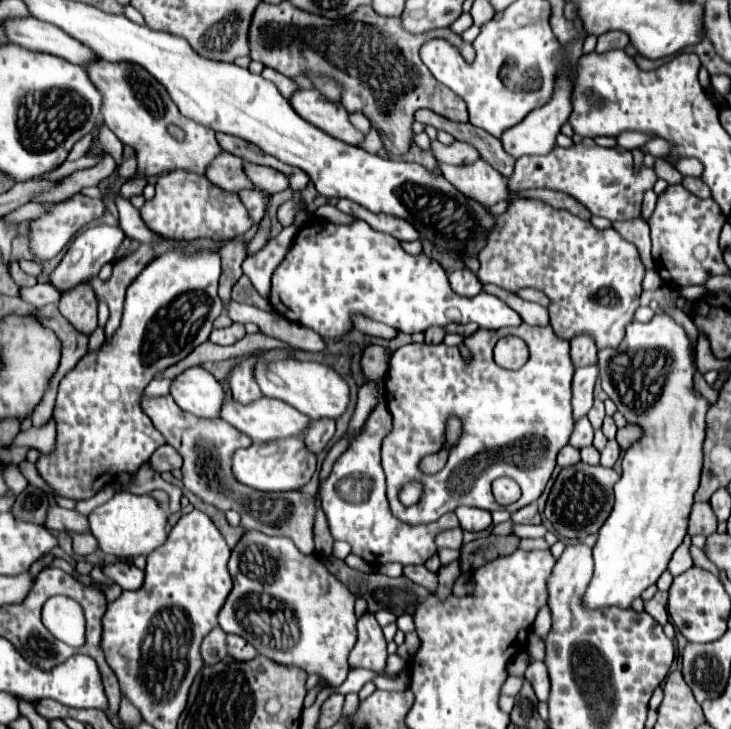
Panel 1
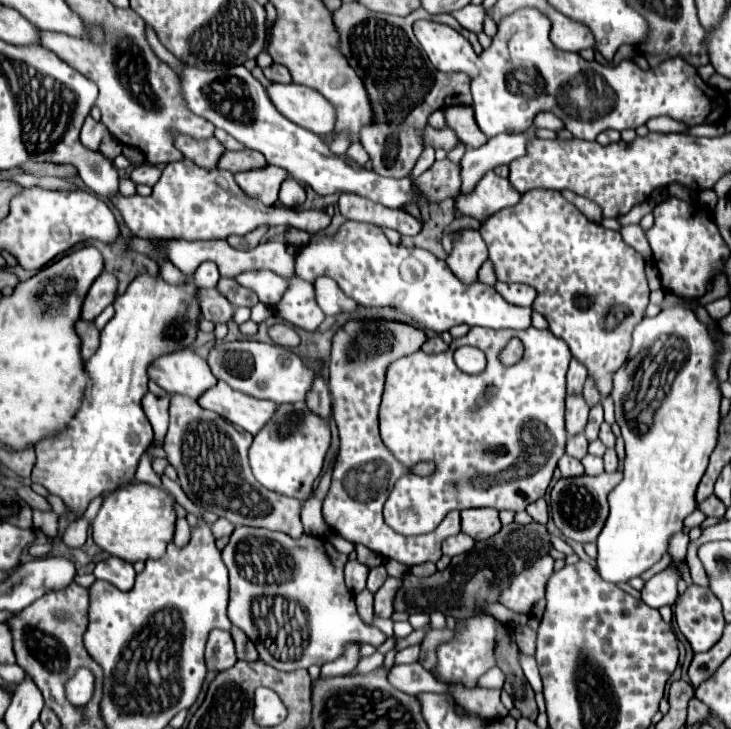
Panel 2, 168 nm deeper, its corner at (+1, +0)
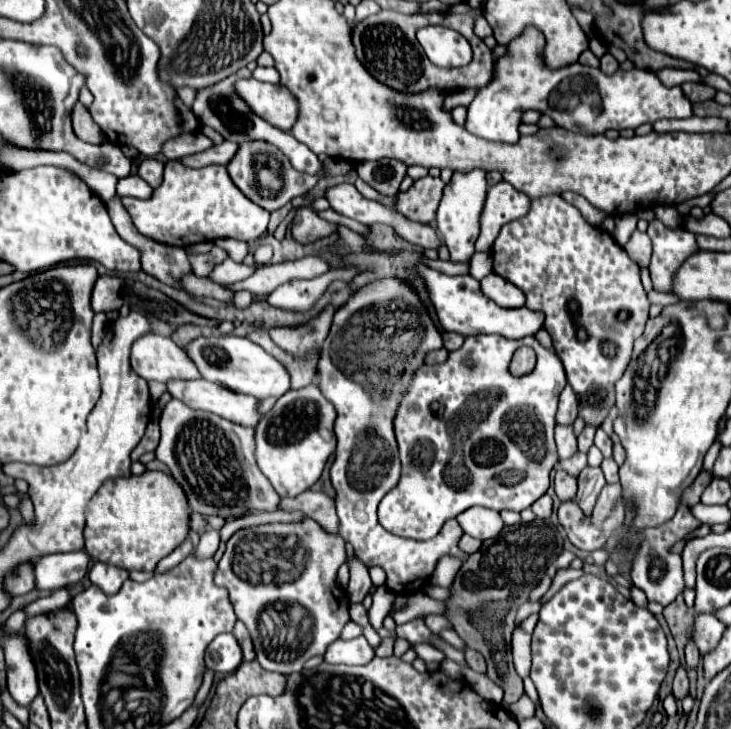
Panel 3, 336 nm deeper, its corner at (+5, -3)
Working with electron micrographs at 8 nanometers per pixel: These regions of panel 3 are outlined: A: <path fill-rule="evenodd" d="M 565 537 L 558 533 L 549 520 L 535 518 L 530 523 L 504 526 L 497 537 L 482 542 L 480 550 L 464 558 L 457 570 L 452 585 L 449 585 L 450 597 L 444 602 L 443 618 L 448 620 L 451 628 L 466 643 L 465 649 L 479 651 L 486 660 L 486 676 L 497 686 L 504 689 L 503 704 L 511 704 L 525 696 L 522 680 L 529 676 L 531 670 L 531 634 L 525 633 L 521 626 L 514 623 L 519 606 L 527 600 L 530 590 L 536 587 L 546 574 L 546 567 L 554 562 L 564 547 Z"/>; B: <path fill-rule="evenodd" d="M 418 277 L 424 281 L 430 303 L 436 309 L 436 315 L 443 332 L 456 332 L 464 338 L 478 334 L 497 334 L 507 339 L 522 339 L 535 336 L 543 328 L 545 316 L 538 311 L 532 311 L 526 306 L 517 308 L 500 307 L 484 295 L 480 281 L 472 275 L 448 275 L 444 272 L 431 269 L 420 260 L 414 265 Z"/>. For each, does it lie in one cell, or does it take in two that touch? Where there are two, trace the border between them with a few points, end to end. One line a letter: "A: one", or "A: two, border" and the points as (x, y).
A: two, border (516, 626), (510, 635), (511, 656), (512, 664), (522, 679)
B: one

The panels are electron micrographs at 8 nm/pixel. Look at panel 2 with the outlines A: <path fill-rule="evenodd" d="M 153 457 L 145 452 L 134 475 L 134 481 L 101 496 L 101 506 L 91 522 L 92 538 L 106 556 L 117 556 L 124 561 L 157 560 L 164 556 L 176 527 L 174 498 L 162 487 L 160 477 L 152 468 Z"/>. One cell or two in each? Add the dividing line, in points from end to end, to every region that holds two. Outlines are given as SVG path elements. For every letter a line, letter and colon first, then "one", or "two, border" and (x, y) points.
A: two, border (134, 481), (145, 481), (161, 486)

